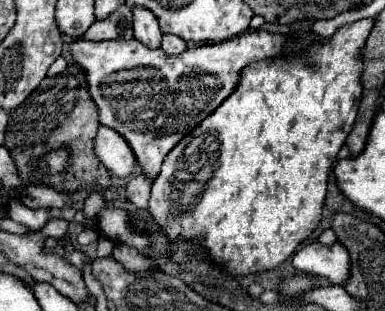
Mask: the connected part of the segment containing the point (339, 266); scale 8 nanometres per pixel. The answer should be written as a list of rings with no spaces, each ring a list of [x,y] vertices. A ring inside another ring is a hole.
[[[317,241],[305,243],[293,257],[293,267],[311,275],[327,277],[335,285],[341,285],[349,277],[349,253],[337,241],[333,245],[321,245]]]

